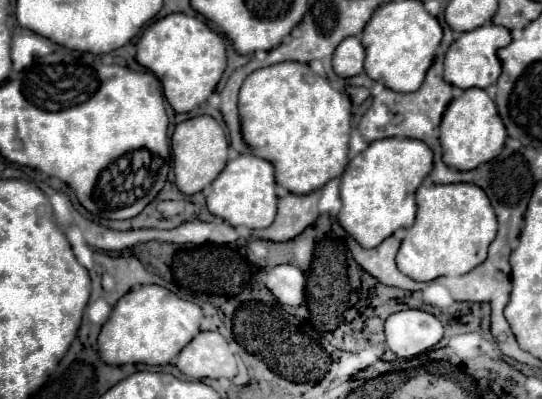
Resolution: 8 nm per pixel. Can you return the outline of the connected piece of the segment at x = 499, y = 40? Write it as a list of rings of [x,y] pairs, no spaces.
[[[492,23],[462,33],[460,39],[456,39],[450,45],[448,53],[446,53],[446,59],[444,59],[444,79],[450,85],[456,85],[460,89],[470,89],[470,87],[486,89],[488,85],[498,81],[498,75],[500,75],[500,69],[502,69],[502,65],[500,65],[500,61],[496,57],[496,51],[500,47],[506,47],[510,41],[512,41],[510,31],[506,27],[492,25]]]

